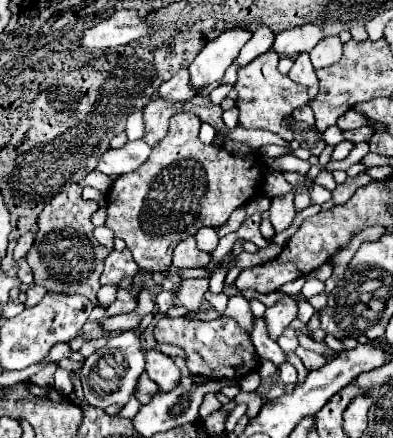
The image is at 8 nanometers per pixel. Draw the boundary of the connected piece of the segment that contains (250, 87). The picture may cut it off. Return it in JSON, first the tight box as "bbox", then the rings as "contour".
{"bbox":[235,50,309,142],"contour":[[[269,50],[239,70],[239,80],[235,84],[235,90],[239,92],[239,100],[237,100],[239,124],[243,128],[261,128],[275,132],[291,142],[293,130],[287,126],[285,118],[289,118],[295,108],[305,106],[309,102],[309,96],[307,96],[307,88],[301,88],[289,76],[277,70],[277,62],[279,56],[273,50]]]}

